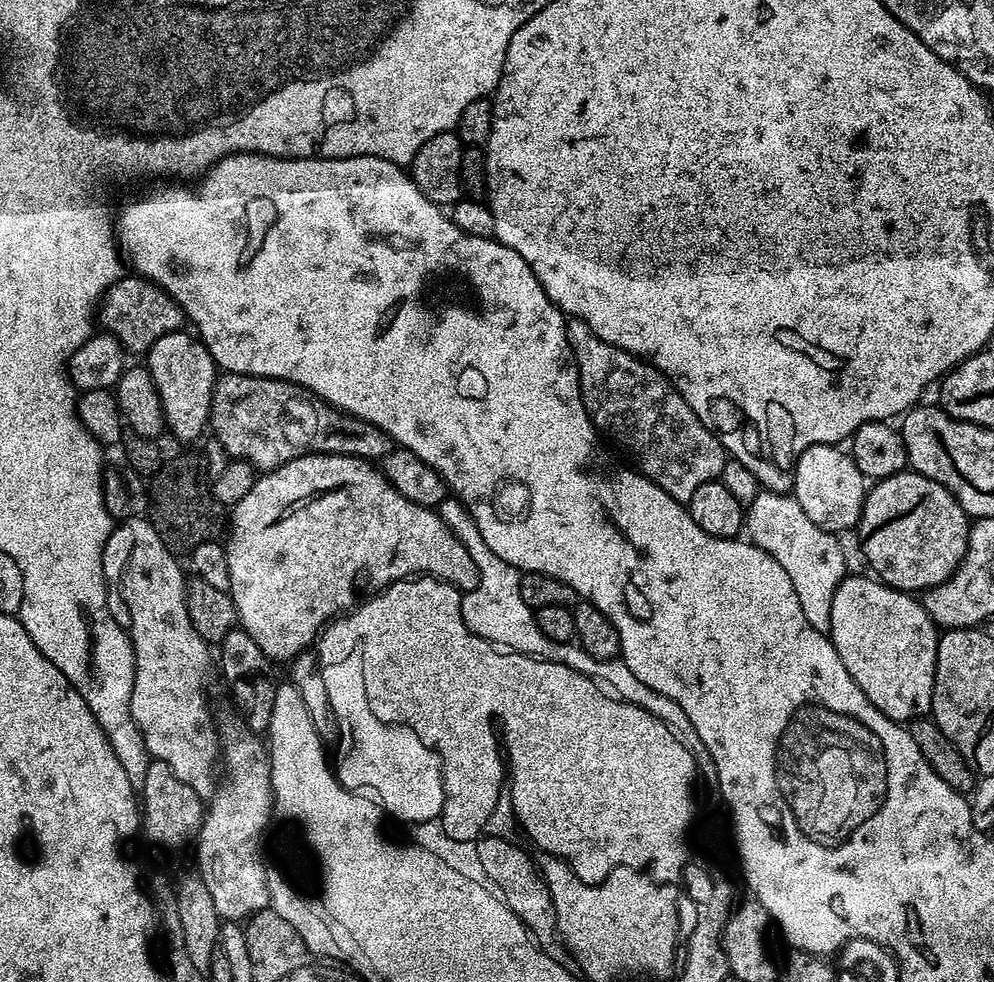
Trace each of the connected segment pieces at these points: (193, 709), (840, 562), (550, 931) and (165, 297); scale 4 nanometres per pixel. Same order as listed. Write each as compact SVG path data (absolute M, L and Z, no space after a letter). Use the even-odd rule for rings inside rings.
M149 531L148 536L144 536L132 548L132 557L129 558L128 564L132 569L128 572L128 581L124 584L124 604L128 607L128 620L130 625L130 635L132 638L132 649L134 650L134 658L136 659L136 673L134 674L134 694L130 698L130 714L133 722L138 726L138 730L142 730L142 738L146 742L146 750L153 760L161 760L166 762L166 766L170 766L170 770L174 770L174 774L178 774L178 778L182 778L182 782L186 782L186 786L193 788L202 798L208 798L215 793L218 787L218 761L222 756L222 736L218 731L216 733L216 724L212 721L212 708L208 705L208 683L212 680L212 672L214 676L214 652L207 640L202 639L198 634L198 630L194 630L194 622L190 622L190 610L186 608L186 575L180 569L177 553L171 552L162 542L162 538L157 532Z
M767 490L757 492L747 505L746 536L786 570L790 582L794 582L794 594L798 594L806 622L810 622L814 630L831 633L830 606L834 606L834 590L838 590L846 575L844 548L836 541L839 539L810 522L794 495Z
M481 835L475 841L478 850L478 859L482 861L482 870L486 870L488 884L494 886L495 891L507 902L510 910L522 918L525 926L531 930L540 948L550 958L554 958L559 964L567 965L570 960L570 953L560 939L556 927L556 911L554 902L550 898L550 890L546 886L544 876L540 873L539 863L531 860L522 849L506 836Z
M139 274L125 275L124 279L108 291L99 309L98 320L99 323L100 320L104 323L103 327L111 332L114 338L118 338L118 342L123 344L129 353L140 354L147 354L150 346L158 342L158 338L171 332L179 332L186 324L186 317L178 302L174 302L168 292L163 292L151 280L145 280Z

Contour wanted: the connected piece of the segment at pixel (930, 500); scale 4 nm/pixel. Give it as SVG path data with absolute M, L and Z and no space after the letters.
M905 470L888 476L884 480L875 481L871 485L870 491L864 497L864 508L861 510L860 523L858 525L858 533L864 539L864 556L868 559L868 564L873 568L871 571L881 580L882 583L890 588L897 588L902 592L911 594L923 594L929 588L937 588L942 582L946 582L956 572L956 567L964 561L964 555L968 549L968 529L970 527L970 517L967 512L962 510L962 506L954 498L954 494L950 494L950 490L946 490L946 486L942 486L938 482L934 482L930 478L926 478L921 472L913 472Z

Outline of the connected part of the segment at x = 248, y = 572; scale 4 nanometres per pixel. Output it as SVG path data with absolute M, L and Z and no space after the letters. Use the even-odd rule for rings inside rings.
M370 462L370 470L374 470L374 480L316 488L306 496L292 500L264 528L264 532L256 526L250 532L246 510L240 510L238 518L230 518L232 529L226 539L230 562L228 592L244 632L258 642L269 660L295 660L317 639L325 625L351 612L369 594L387 588L396 580L407 580L421 574L434 576L454 585L461 593L478 586L480 575L478 566L474 566L474 558L470 558L470 550L466 550L459 538L444 525L439 511L410 502L410 498L398 494L375 463ZM254 530L262 536L254 536Z

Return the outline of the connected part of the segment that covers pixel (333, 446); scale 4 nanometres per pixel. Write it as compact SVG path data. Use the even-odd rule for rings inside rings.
M224 372L223 375L217 379L216 385L214 386L214 394L212 395L210 432L212 432L211 435L219 442L223 451L227 453L231 459L244 460L261 473L271 472L273 468L282 466L294 458L306 456L314 452L337 452L340 456L358 456L361 458L371 457L370 454L373 452L373 454L376 455L376 458L380 458L383 457L386 451L386 437L383 432L374 431L371 424L368 424L364 420L357 420L355 416L350 416L347 412L340 412L332 407L331 404L327 404L322 398L315 396L310 389L303 388L297 384L291 384L285 380L275 380L274 378L266 378L265 376L239 376L236 372Z

